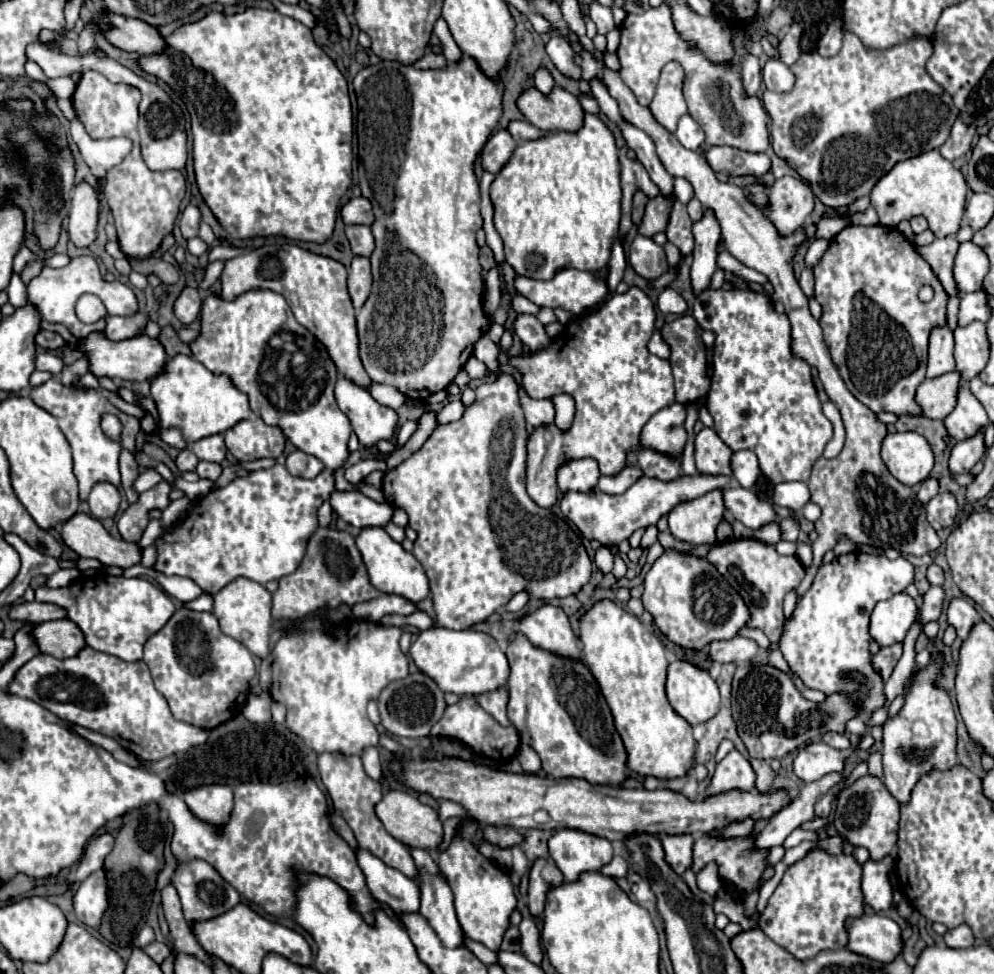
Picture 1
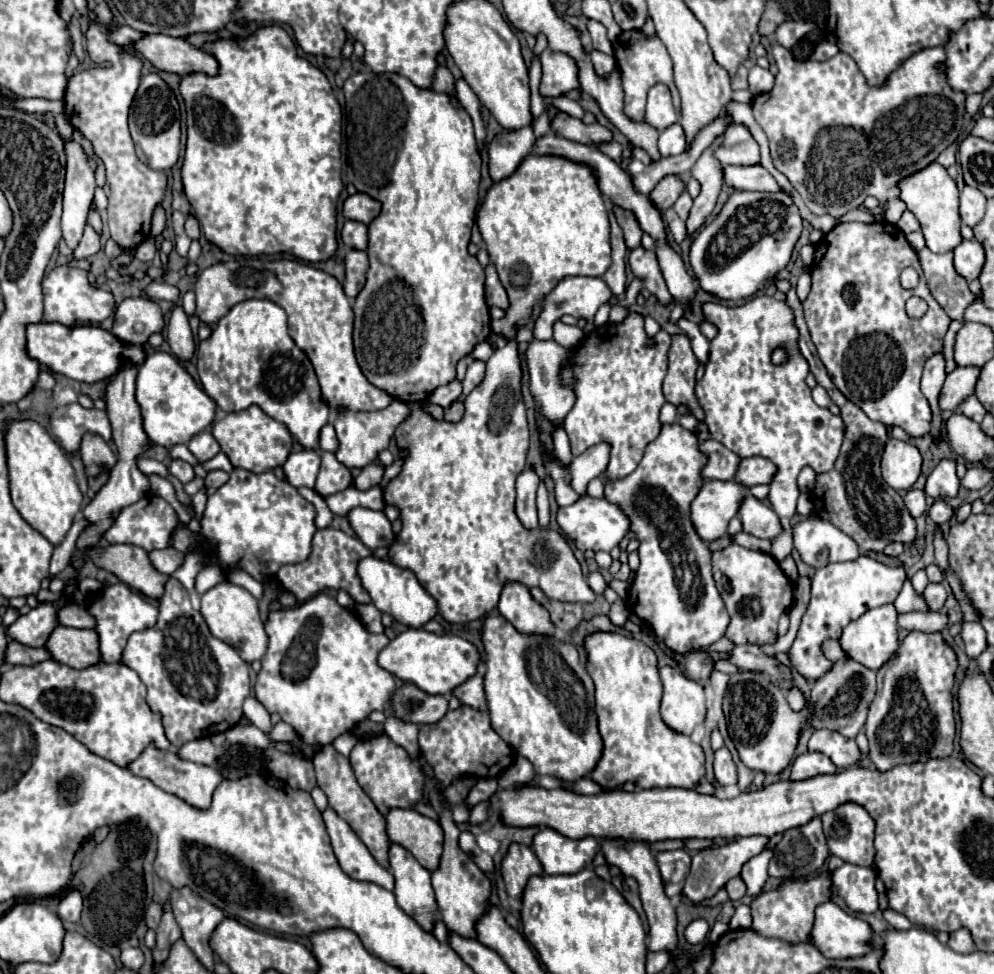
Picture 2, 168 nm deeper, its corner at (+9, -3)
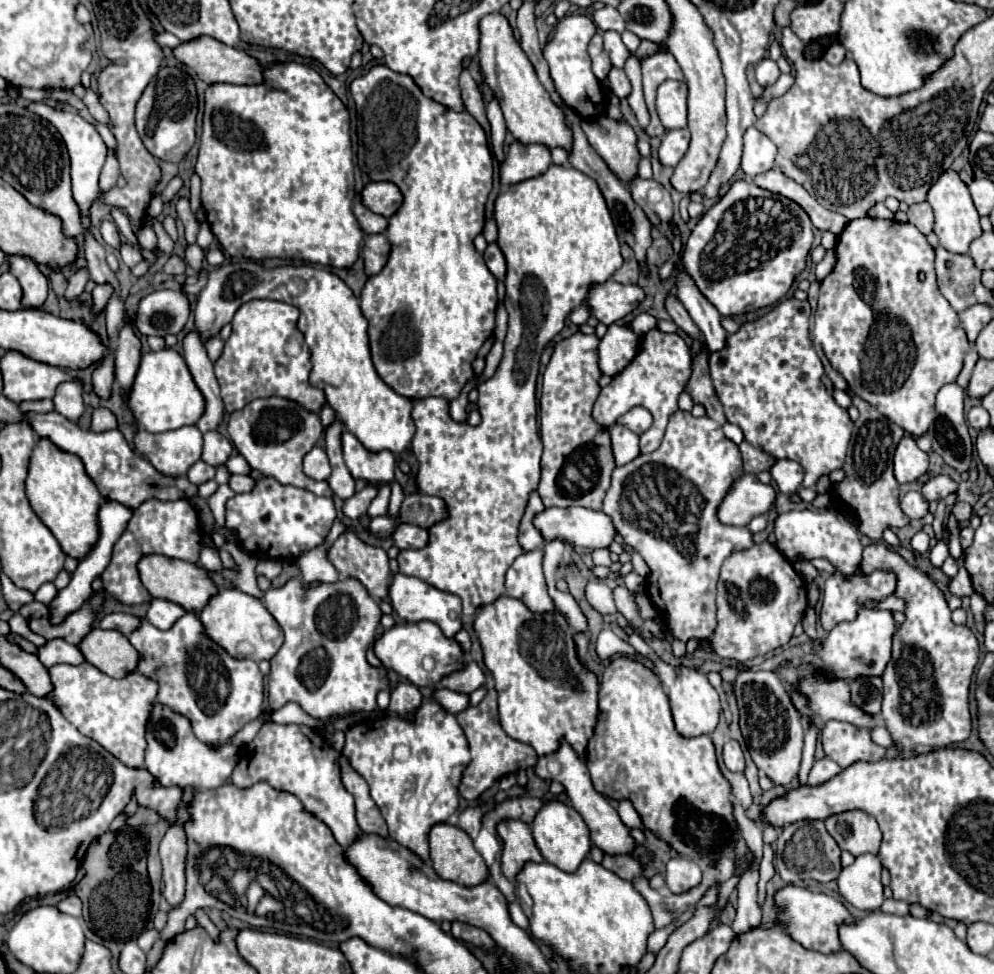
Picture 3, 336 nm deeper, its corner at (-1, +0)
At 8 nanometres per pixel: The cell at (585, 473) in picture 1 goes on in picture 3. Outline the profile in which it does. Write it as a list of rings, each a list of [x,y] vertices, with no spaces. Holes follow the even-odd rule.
[[[614,423],[610,427],[610,435],[612,435],[612,451],[614,451],[616,465],[626,465],[640,455],[640,445],[638,445],[640,437],[632,433],[626,425]]]

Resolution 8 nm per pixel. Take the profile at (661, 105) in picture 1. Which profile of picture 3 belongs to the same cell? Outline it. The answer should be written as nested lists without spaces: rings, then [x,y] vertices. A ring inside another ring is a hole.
[[[664,81],[658,87],[658,99],[656,99],[656,109],[660,115],[662,125],[670,129],[684,129],[686,127],[686,97],[688,97],[688,87],[684,81]]]

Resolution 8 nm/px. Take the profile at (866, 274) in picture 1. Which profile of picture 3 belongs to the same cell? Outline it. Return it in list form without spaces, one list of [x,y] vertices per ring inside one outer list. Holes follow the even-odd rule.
[[[872,217],[850,221],[838,237],[836,265],[820,285],[812,335],[852,391],[914,437],[928,431],[934,421],[936,393],[940,387],[956,381],[968,351],[968,339],[962,323],[936,285],[934,249],[926,241],[926,235],[910,223]],[[920,271],[926,273],[924,281],[918,279]]]

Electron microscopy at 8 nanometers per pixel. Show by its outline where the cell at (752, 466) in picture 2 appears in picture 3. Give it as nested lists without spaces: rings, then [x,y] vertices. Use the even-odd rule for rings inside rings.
[[[782,459],[782,461],[774,463],[774,467],[770,469],[770,475],[776,481],[776,485],[780,487],[780,491],[790,495],[800,489],[802,479],[804,479],[804,469],[796,461]]]

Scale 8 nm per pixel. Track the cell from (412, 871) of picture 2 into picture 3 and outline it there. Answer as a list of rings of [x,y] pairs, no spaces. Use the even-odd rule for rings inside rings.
[[[426,701],[416,709],[414,719],[386,715],[372,721],[366,731],[364,723],[354,725],[346,731],[342,755],[370,785],[370,795],[388,823],[390,837],[414,849],[422,859],[428,859],[428,833],[434,825],[446,823],[456,813],[460,801],[458,785],[472,759],[456,715],[436,701]],[[398,745],[408,747],[410,757],[396,759],[394,749]]]

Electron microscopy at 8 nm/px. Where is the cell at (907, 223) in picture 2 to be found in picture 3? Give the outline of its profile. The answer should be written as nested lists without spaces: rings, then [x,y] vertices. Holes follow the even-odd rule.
[[[916,203],[916,205],[910,205],[908,209],[908,223],[916,225],[924,235],[928,235],[932,231],[932,225],[934,225],[934,213],[932,213],[932,207],[930,203]]]

